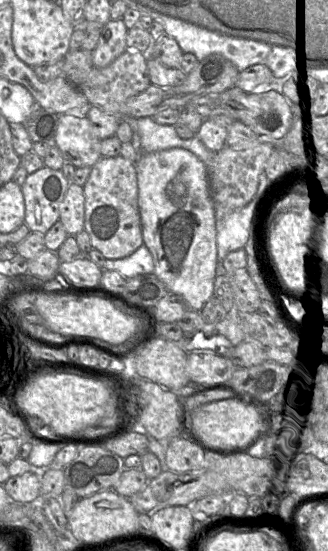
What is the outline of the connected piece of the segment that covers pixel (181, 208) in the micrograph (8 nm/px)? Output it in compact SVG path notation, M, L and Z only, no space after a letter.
M184 148L142 153L136 165L143 241L153 257L153 273L170 293L181 297L189 309L201 311L214 294L219 263L217 216L209 187L208 167L196 154Z

